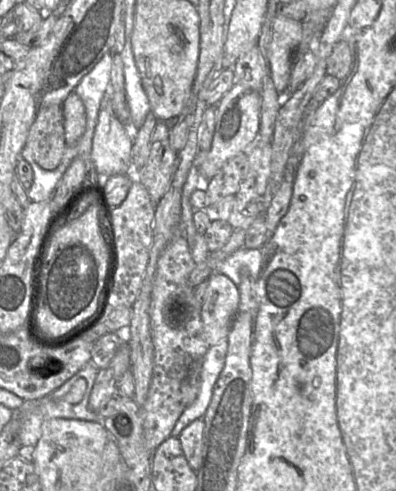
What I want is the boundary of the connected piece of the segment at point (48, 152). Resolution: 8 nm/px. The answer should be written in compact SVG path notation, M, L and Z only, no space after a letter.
M61 105L40 109L25 144L25 147L33 150L36 163L45 170L55 170L64 156L66 146Z

